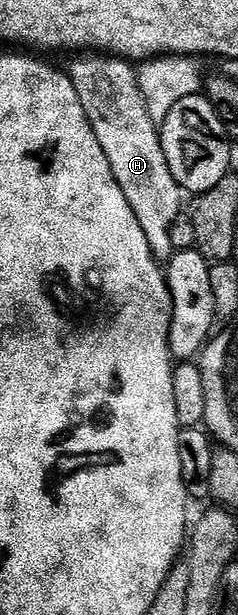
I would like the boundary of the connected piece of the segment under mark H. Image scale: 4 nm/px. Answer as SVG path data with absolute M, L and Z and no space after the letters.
M80 52L73 58L76 59L66 66L66 73L74 84L74 92L78 92L78 100L82 100L82 112L86 112L94 136L98 136L106 160L110 160L110 172L114 172L126 204L146 235L146 244L157 260L167 260L174 253L170 228L174 228L174 220L185 209L186 198L184 202L180 182L172 175L168 154L156 131L158 124L150 120L150 112L142 100L136 66L129 59L99 52Z

